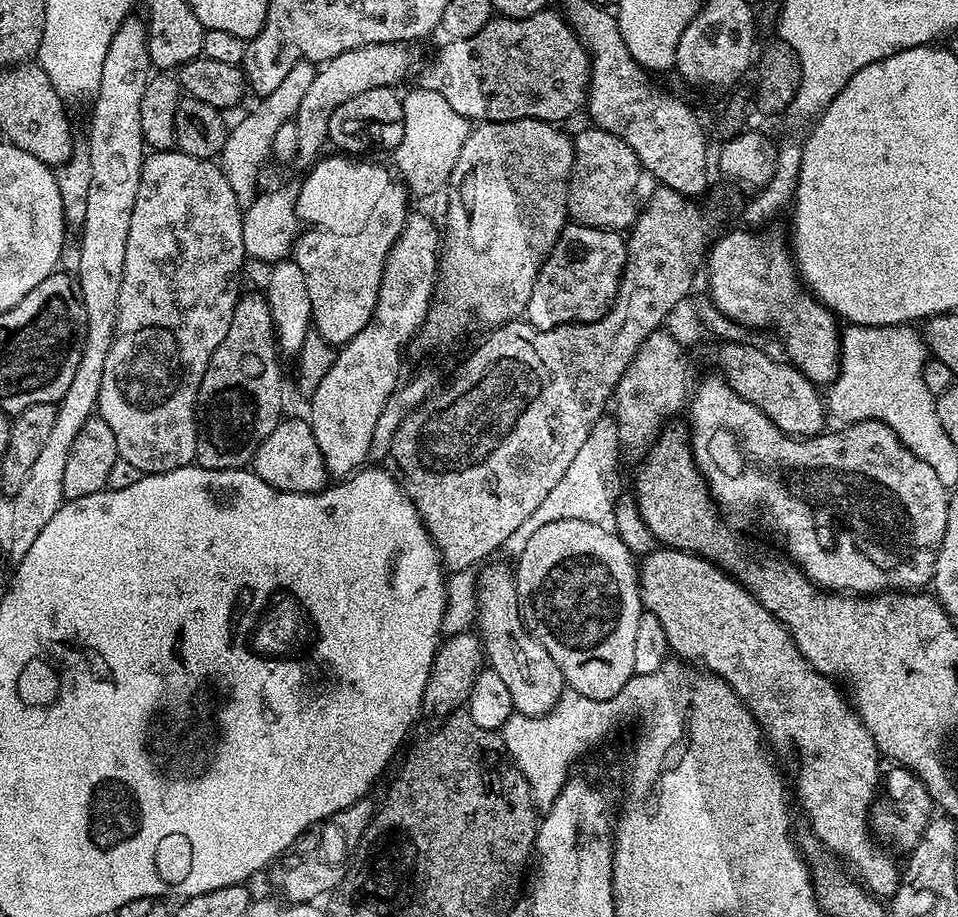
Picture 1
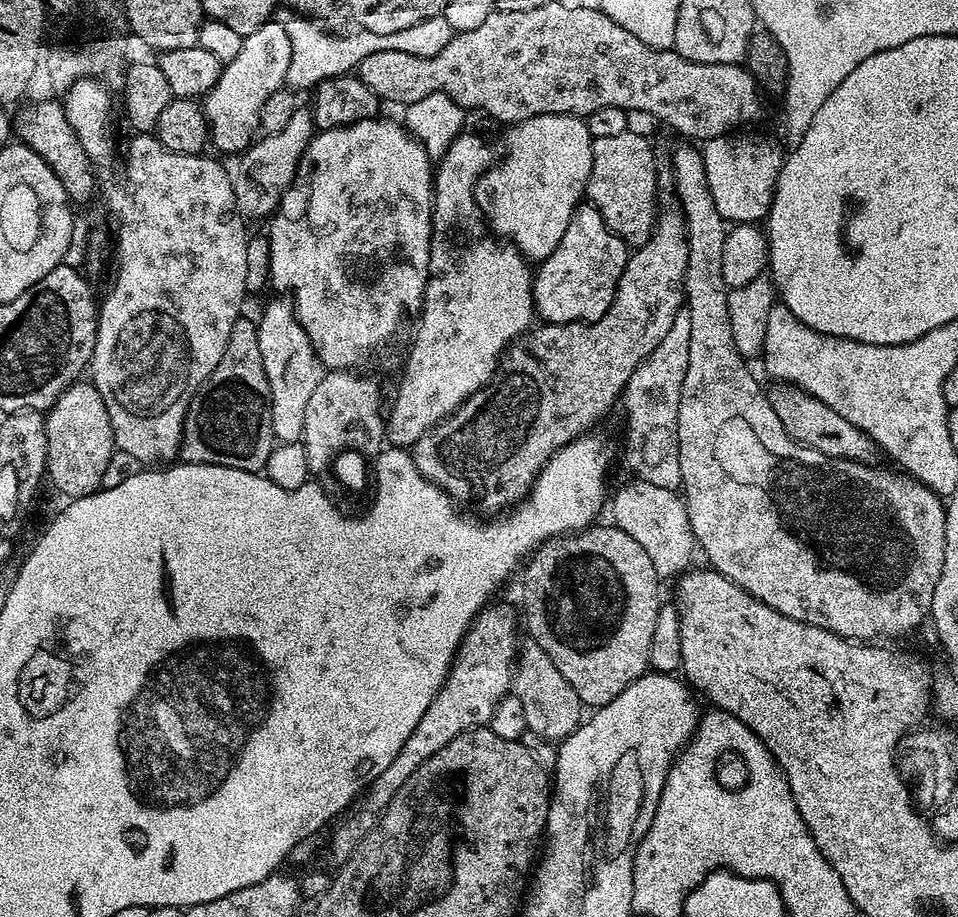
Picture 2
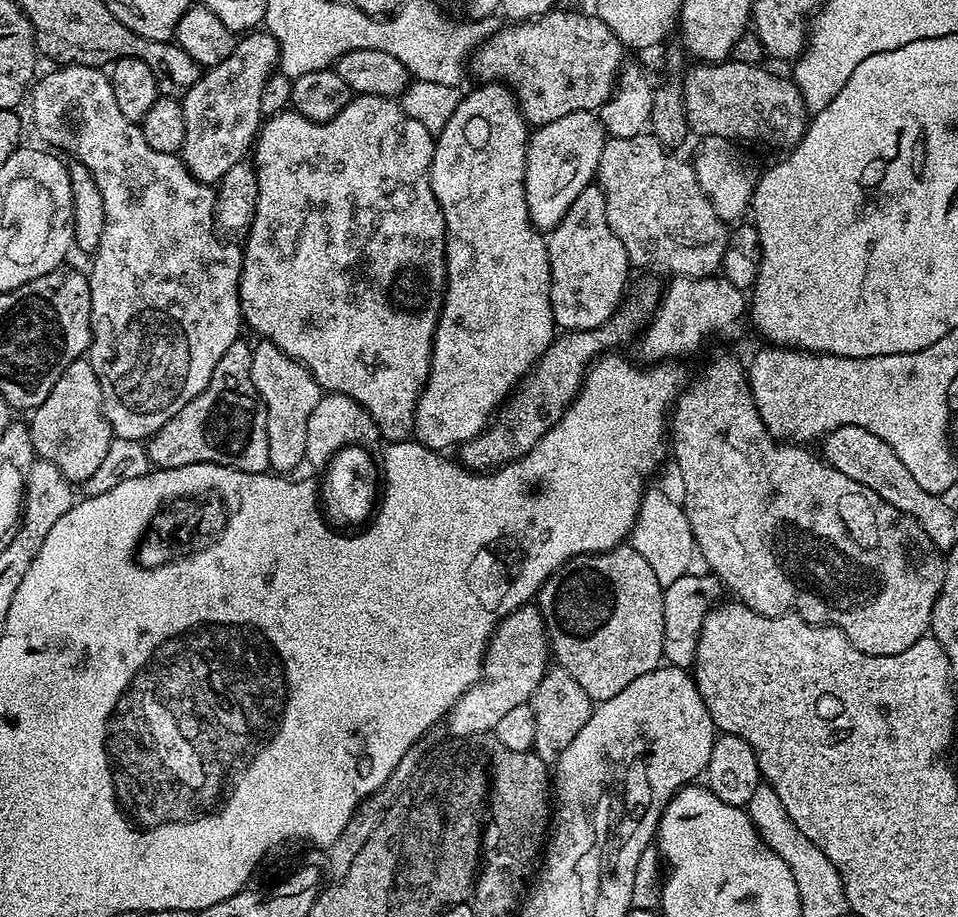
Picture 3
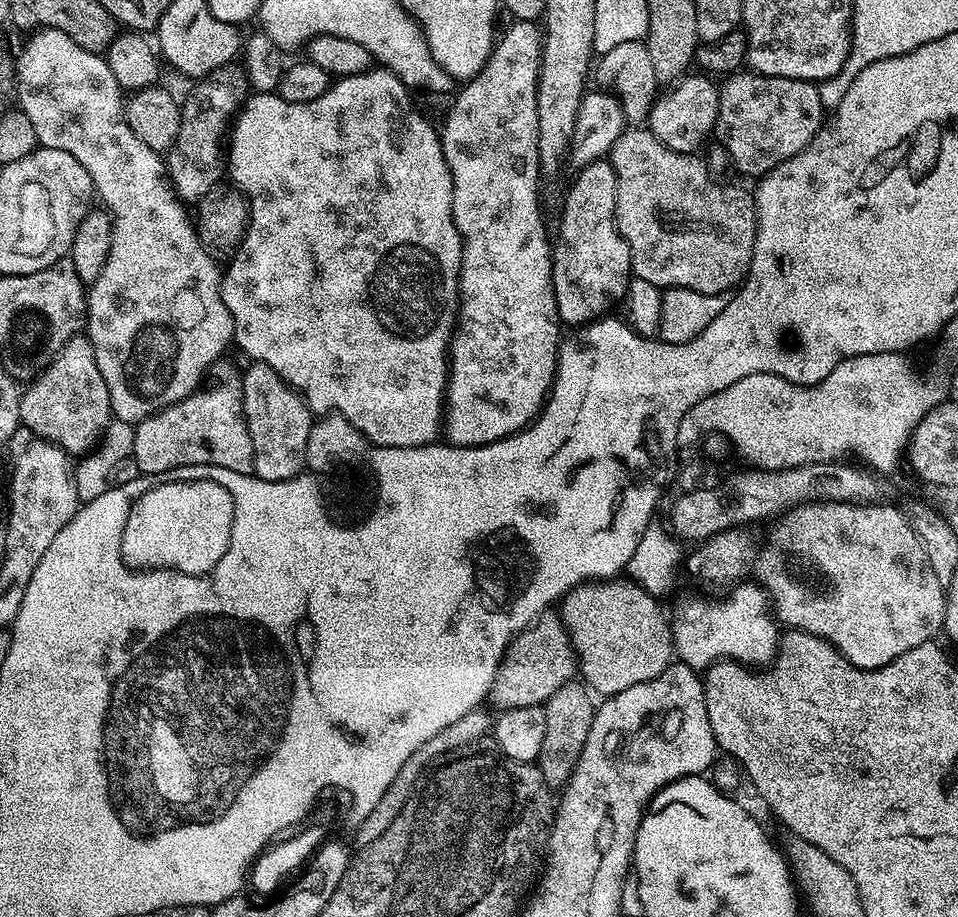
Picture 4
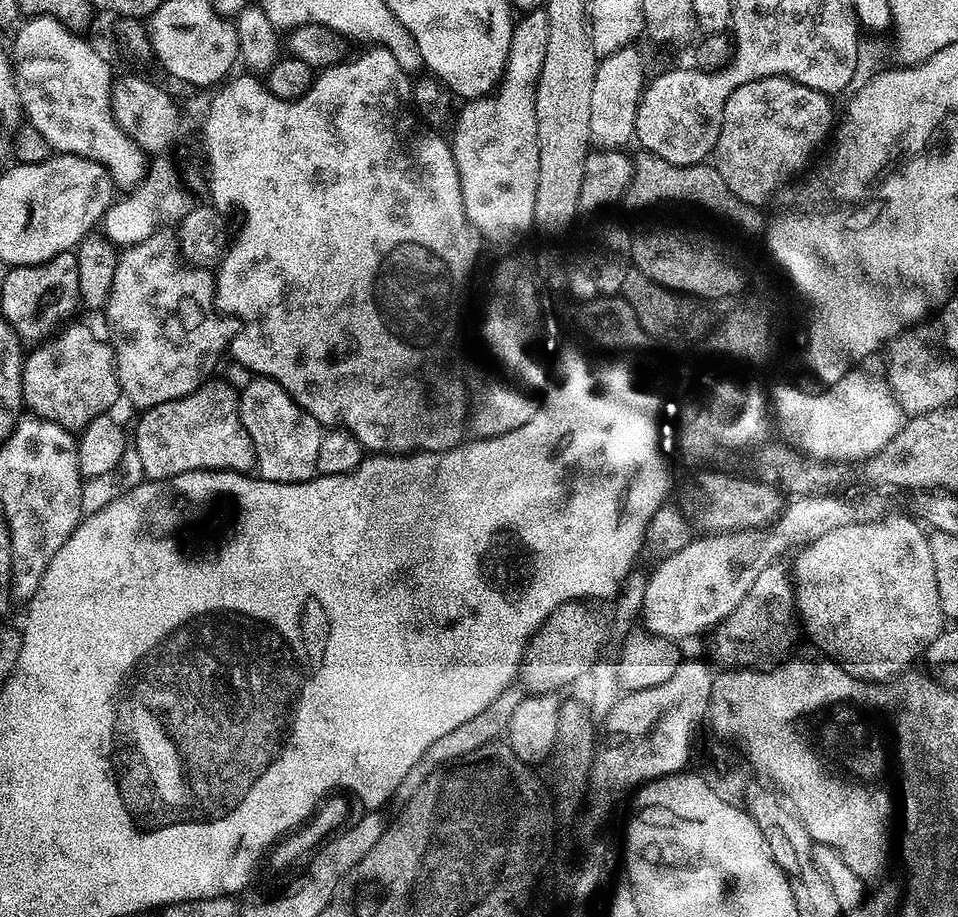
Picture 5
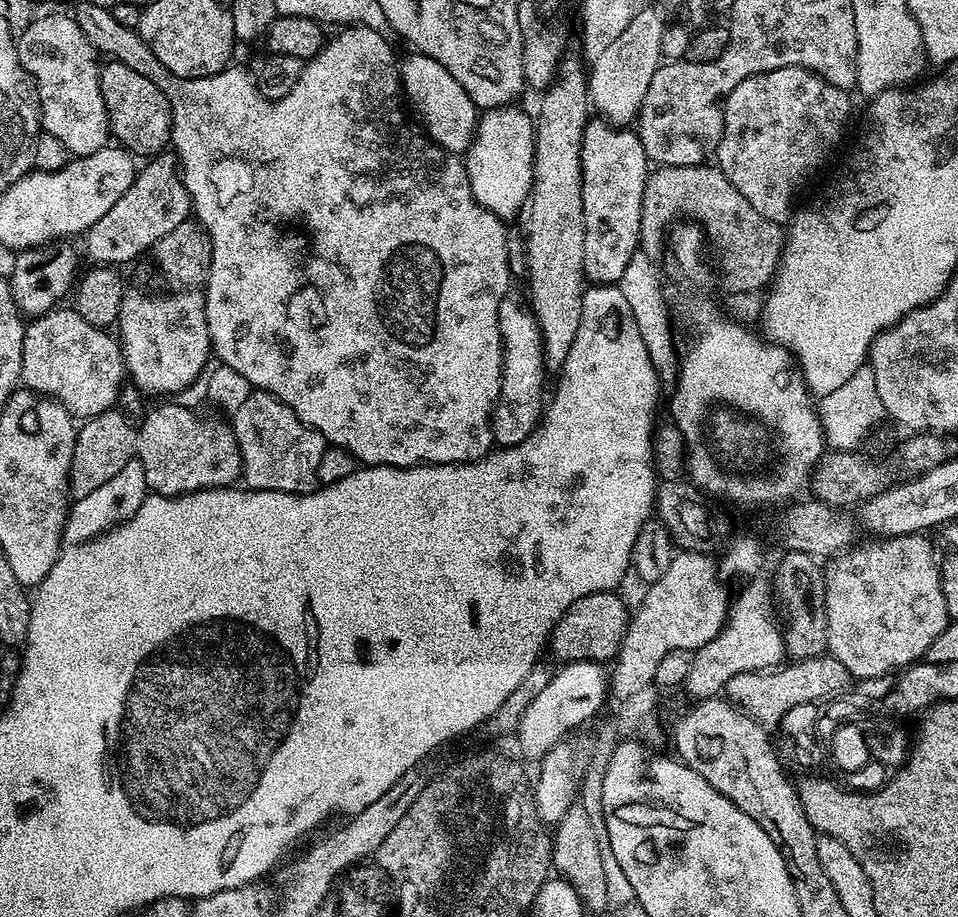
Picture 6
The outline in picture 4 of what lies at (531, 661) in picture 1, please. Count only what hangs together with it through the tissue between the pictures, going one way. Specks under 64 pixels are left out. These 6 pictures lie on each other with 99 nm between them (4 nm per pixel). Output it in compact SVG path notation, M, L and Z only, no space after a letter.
M569 682L563 684L550 697L548 703L543 705L546 714L546 734L542 737L538 766L546 778L548 787L553 790L563 789L567 784L582 754L582 746L586 746L586 734L590 734L594 711L594 703L592 704L591 699L593 700L593 697L583 683Z

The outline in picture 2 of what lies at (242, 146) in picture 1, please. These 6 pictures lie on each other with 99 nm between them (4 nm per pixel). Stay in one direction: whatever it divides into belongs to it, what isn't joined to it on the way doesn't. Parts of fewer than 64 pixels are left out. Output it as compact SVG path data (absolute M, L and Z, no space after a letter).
M288 14L282 20L286 38L290 38L290 66L286 70L286 84L289 89L315 89L317 84L332 76L343 76L359 69L362 58L378 50L402 50L406 54L418 54L430 58L446 46L453 36L450 22L441 14L418 22L418 26L409 26L407 30L398 30L398 34L374 34L363 30L352 30L347 34L333 34L317 21L299 14Z

